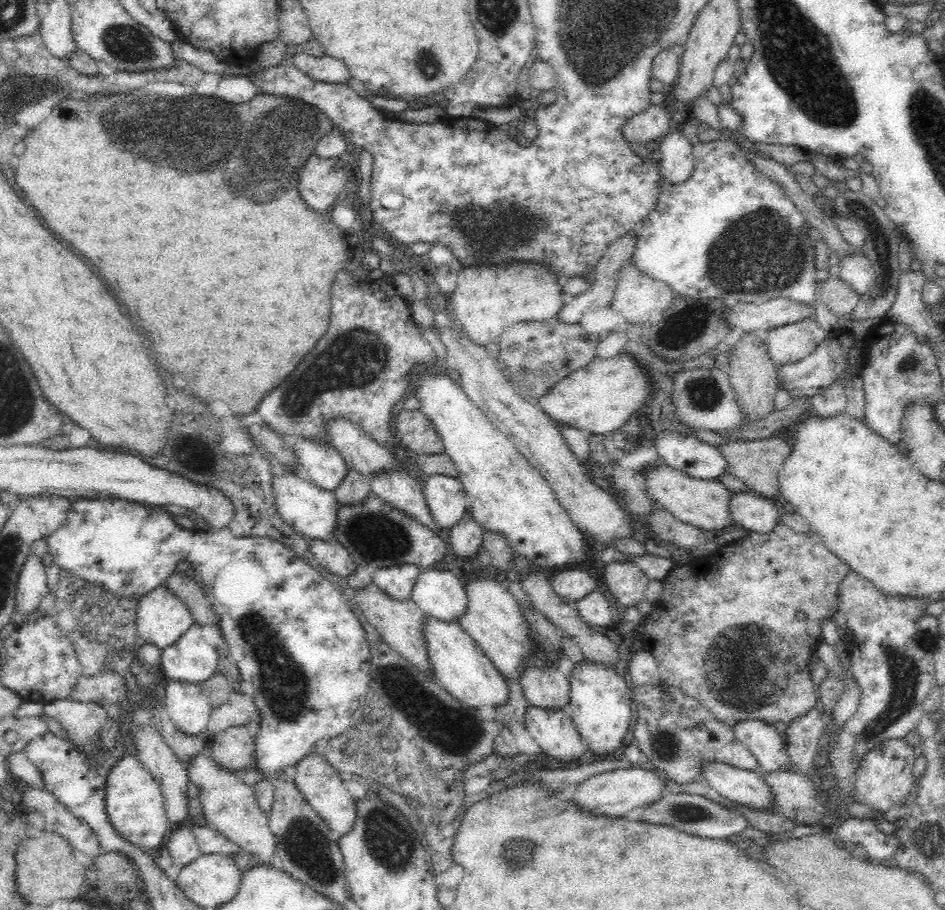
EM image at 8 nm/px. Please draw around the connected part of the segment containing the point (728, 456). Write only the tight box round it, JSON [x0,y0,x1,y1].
[716,435,792,499]

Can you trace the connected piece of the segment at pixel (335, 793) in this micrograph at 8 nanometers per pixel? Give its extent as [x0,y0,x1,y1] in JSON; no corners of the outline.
[292,753,356,836]

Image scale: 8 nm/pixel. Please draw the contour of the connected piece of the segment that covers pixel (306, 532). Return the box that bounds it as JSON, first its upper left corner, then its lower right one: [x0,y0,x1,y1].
[272,469,339,540]

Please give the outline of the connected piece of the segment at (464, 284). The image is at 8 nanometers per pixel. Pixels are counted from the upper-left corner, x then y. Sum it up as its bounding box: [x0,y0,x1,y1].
[447,261,566,347]

